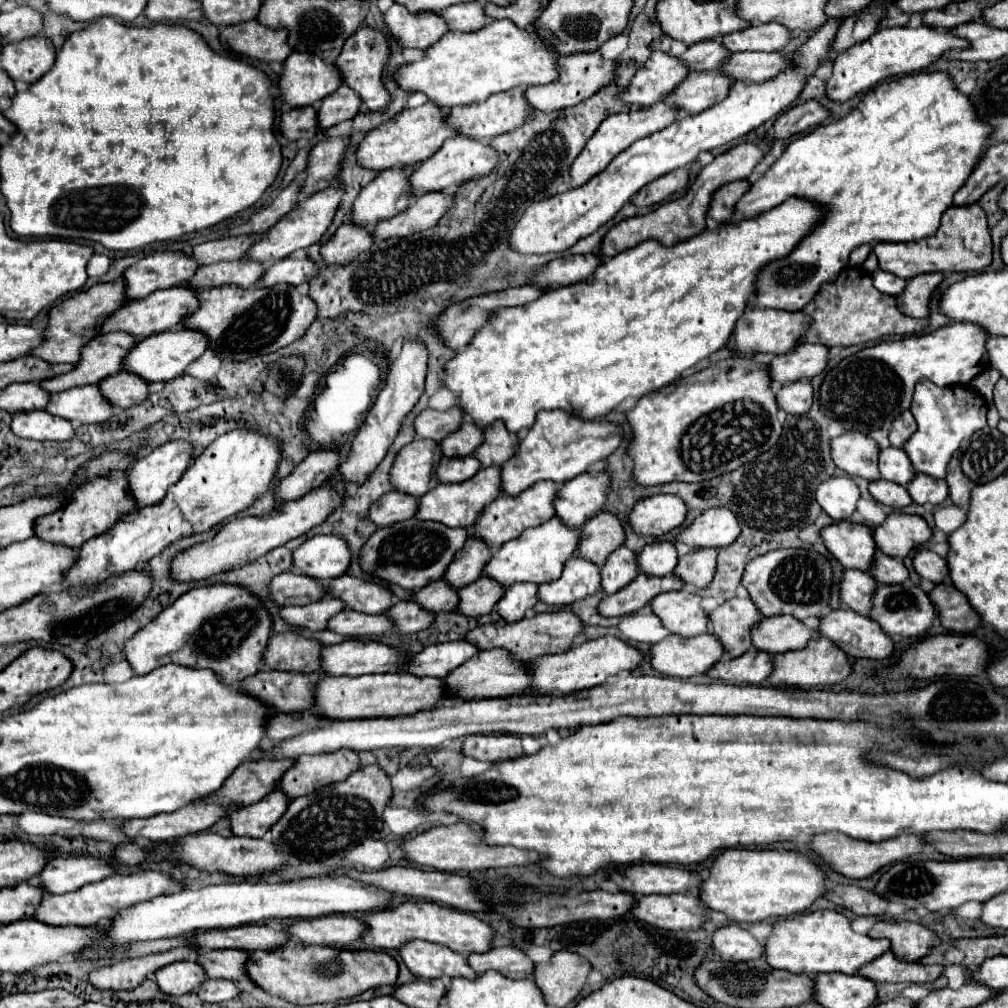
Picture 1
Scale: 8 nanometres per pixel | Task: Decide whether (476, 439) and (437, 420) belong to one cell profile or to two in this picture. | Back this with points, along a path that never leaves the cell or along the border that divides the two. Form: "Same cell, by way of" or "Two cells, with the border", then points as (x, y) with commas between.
Two cells, with the border (440, 442), (451, 435), (451, 433), (458, 431), (467, 417)

